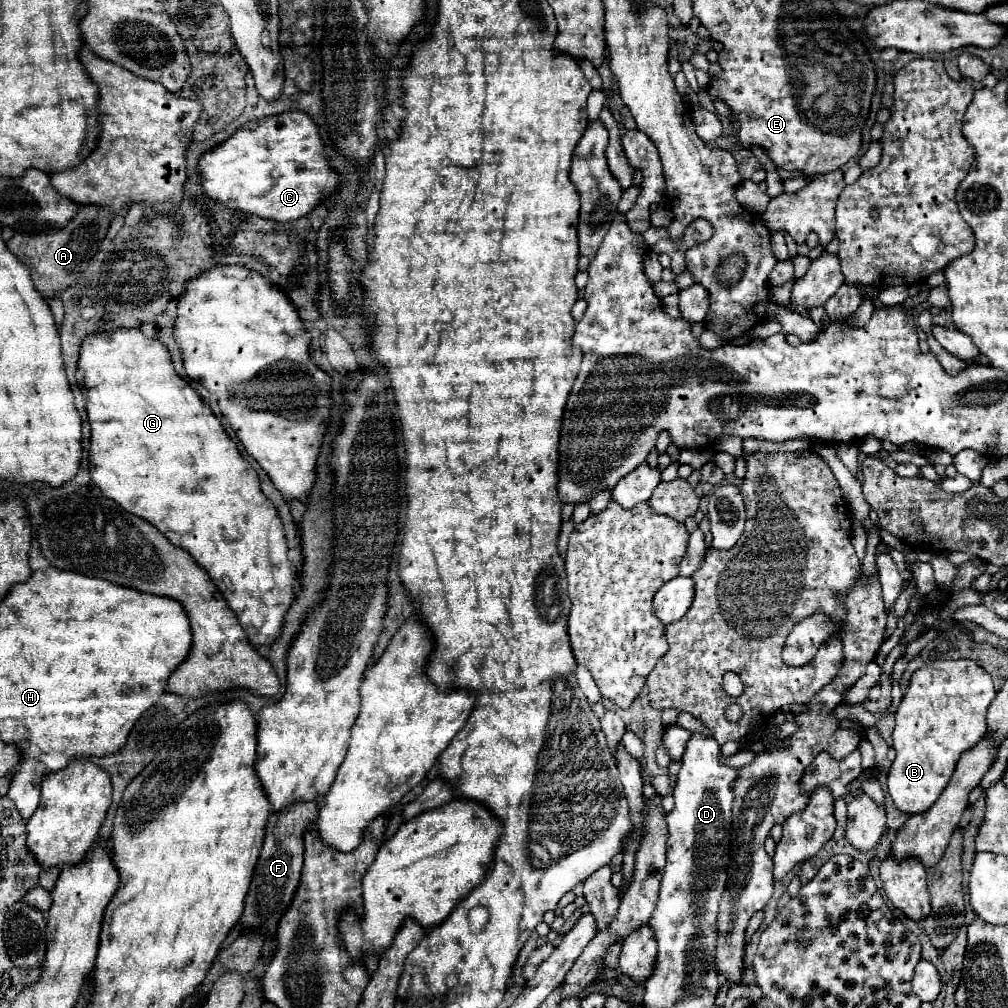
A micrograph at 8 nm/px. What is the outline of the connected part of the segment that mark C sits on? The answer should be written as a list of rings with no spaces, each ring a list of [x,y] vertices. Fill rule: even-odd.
[[[300,109],[284,111],[280,115],[272,115],[248,127],[242,127],[214,151],[202,155],[198,169],[202,173],[202,187],[210,199],[222,201],[230,209],[238,209],[280,223],[308,215],[314,207],[332,197],[338,189],[338,175],[328,163],[318,127],[310,119],[310,115],[306,115]]]

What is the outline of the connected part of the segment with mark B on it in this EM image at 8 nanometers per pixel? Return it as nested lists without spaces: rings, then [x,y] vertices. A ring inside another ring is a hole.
[[[950,659],[950,661],[932,661],[928,665],[924,665],[922,669],[918,669],[914,675],[912,675],[912,681],[906,689],[906,695],[902,697],[900,705],[898,705],[898,711],[896,711],[896,727],[894,727],[894,733],[892,733],[892,747],[896,749],[896,759],[888,771],[888,793],[894,801],[894,805],[902,811],[902,813],[908,813],[908,815],[914,815],[914,813],[924,813],[926,809],[930,809],[934,805],[934,801],[940,797],[940,793],[944,791],[944,787],[948,785],[952,773],[954,773],[954,767],[960,759],[960,755],[964,751],[970,751],[984,735],[986,735],[986,711],[988,711],[988,705],[992,703],[996,695],[996,689],[994,689],[994,683],[992,683],[992,677],[982,669],[978,667],[974,661],[970,659]]]

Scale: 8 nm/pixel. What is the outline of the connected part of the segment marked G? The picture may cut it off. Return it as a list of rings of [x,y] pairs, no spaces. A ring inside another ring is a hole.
[[[114,329],[114,331],[108,331],[108,333],[88,335],[84,339],[84,343],[82,343],[82,349],[80,349],[80,363],[78,363],[76,377],[80,379],[82,389],[86,393],[88,421],[90,421],[90,427],[92,427],[90,455],[88,455],[88,463],[90,465],[88,467],[90,467],[90,475],[92,475],[94,485],[100,487],[104,497],[116,501],[128,513],[146,519],[160,533],[164,533],[168,537],[168,541],[172,541],[176,547],[182,547],[184,551],[188,551],[192,555],[192,559],[210,575],[214,585],[220,589],[220,593],[224,595],[228,607],[236,613],[236,617],[238,617],[238,621],[240,621],[248,641],[252,641],[254,647],[272,645],[282,635],[286,611],[290,609],[290,605],[294,601],[294,583],[296,583],[296,577],[298,577],[298,565],[288,559],[288,545],[286,545],[286,535],[284,535],[282,519],[276,517],[276,507],[262,493],[258,473],[240,455],[236,443],[226,435],[226,431],[224,431],[222,423],[218,421],[218,417],[210,411],[208,405],[204,405],[204,401],[200,399],[196,389],[188,381],[184,381],[182,377],[176,375],[174,365],[170,361],[168,349],[158,339],[146,337],[140,329]]]

